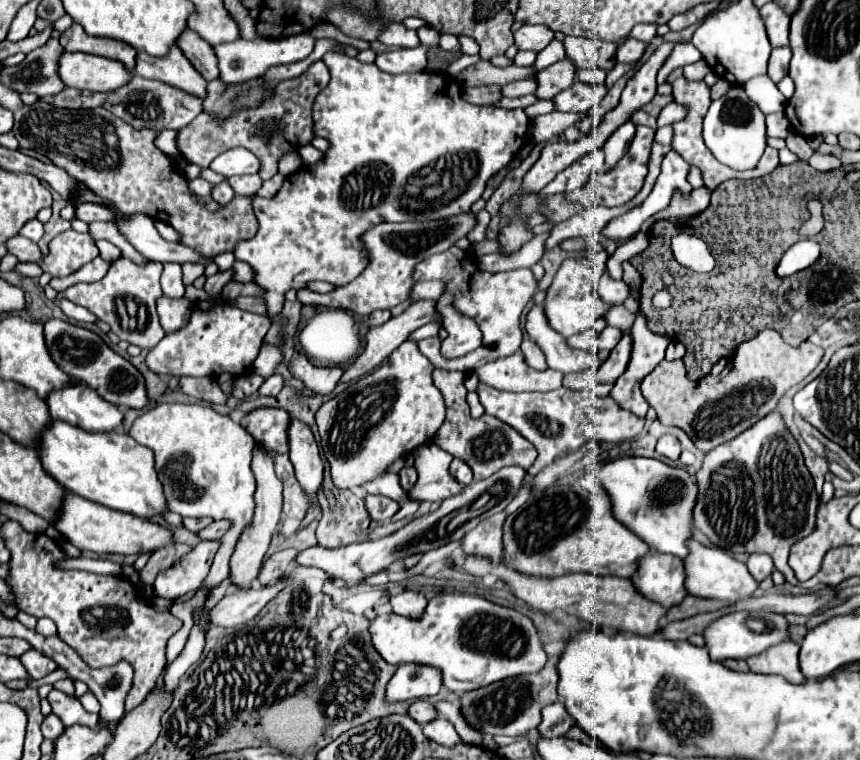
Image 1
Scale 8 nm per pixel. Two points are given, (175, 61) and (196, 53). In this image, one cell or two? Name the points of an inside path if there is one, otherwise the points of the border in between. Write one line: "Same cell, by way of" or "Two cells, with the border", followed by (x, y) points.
Two cells, with the border (176, 46), (183, 51), (191, 65), (208, 82)

